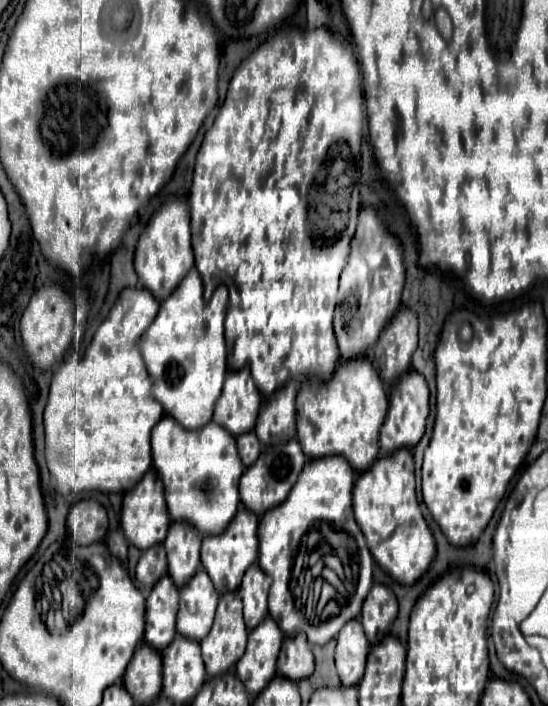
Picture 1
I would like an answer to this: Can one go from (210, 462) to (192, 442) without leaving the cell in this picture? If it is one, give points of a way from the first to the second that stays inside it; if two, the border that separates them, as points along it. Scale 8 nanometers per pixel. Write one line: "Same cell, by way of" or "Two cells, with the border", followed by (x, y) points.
Same cell, by way of (196, 457)

